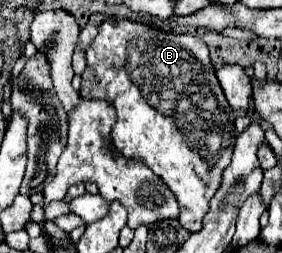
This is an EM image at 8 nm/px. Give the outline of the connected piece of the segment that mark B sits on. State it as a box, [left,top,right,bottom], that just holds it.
[80,19,236,231]

